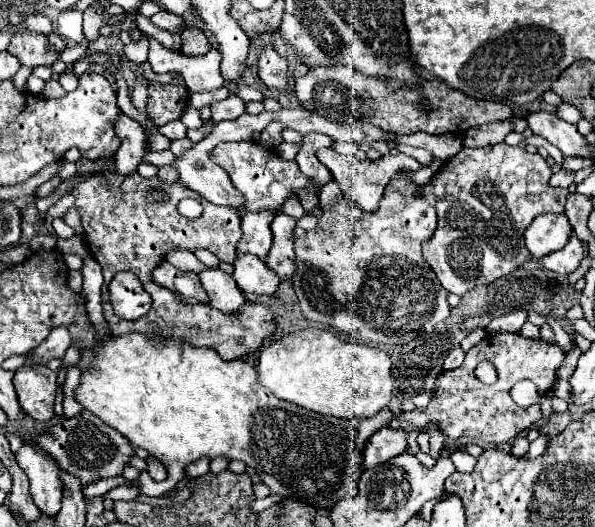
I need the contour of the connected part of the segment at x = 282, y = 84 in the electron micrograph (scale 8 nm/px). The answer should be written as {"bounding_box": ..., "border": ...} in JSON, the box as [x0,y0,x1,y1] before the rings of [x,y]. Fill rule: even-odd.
{"bounding_box":[259,49,293,93],"border":[[[261,49],[259,77],[263,79],[263,83],[267,87],[277,89],[281,93],[291,93],[293,87],[289,85],[287,69],[289,69],[287,59],[283,59],[277,51],[273,51],[273,49]]]}

